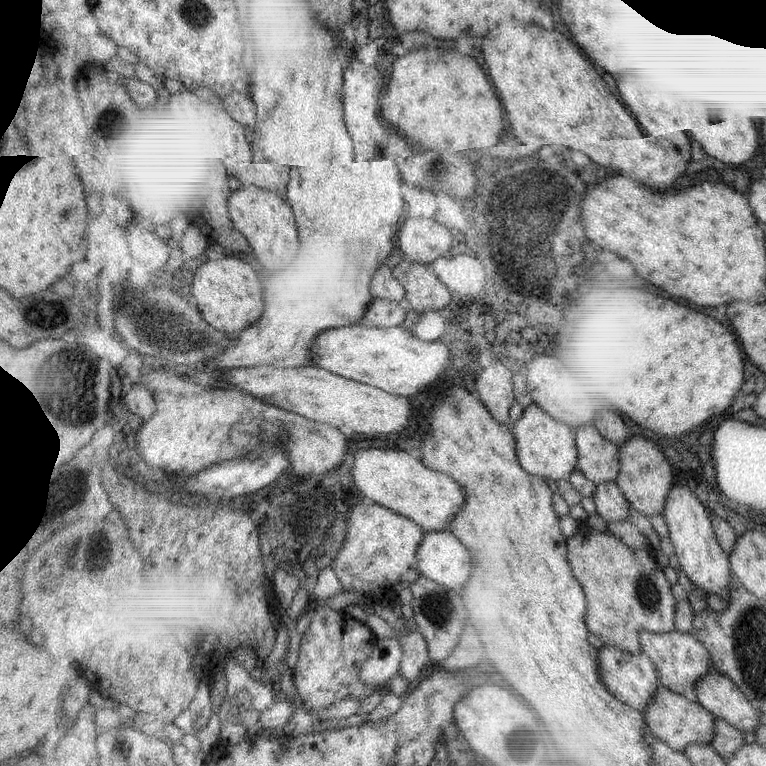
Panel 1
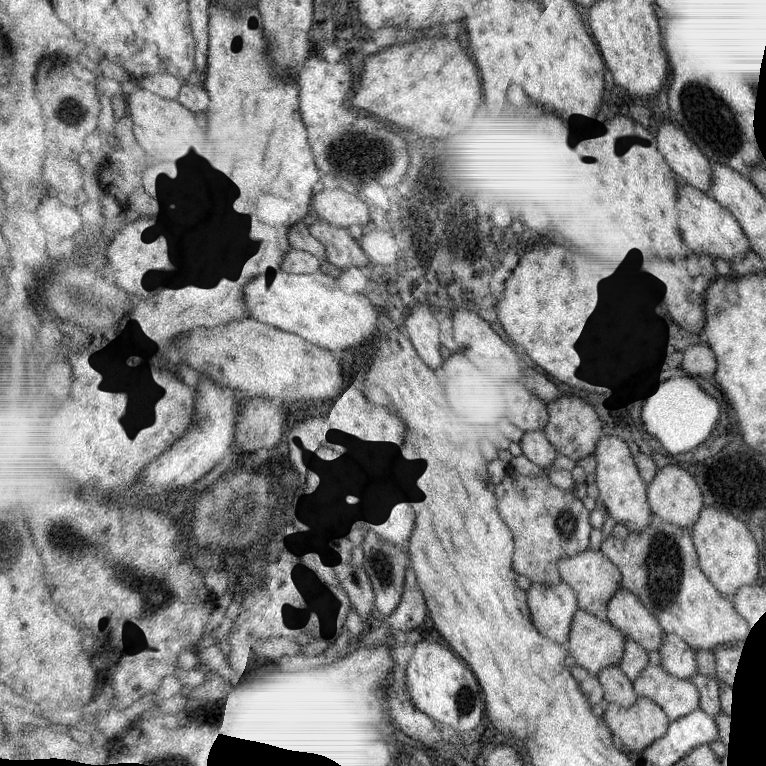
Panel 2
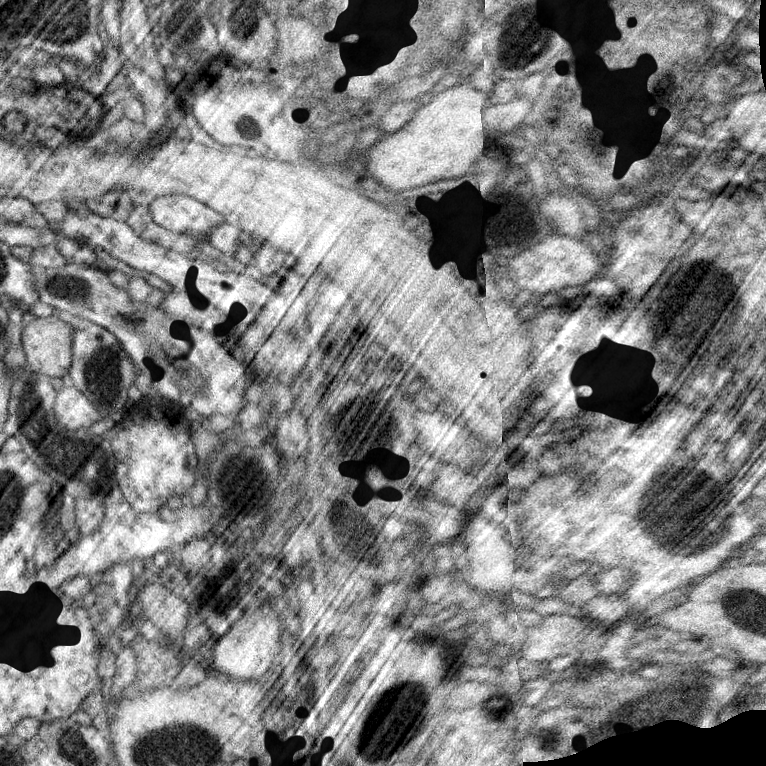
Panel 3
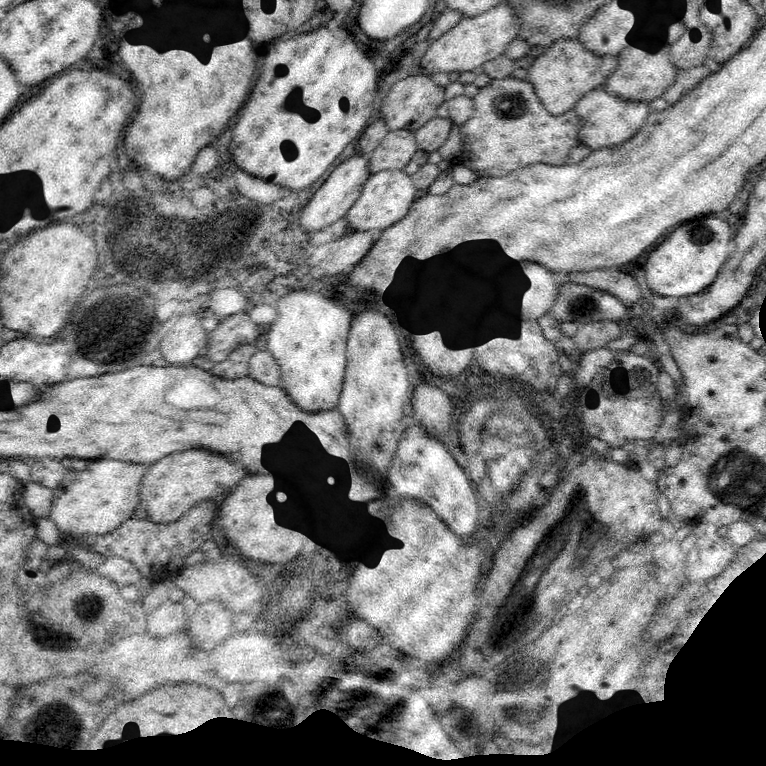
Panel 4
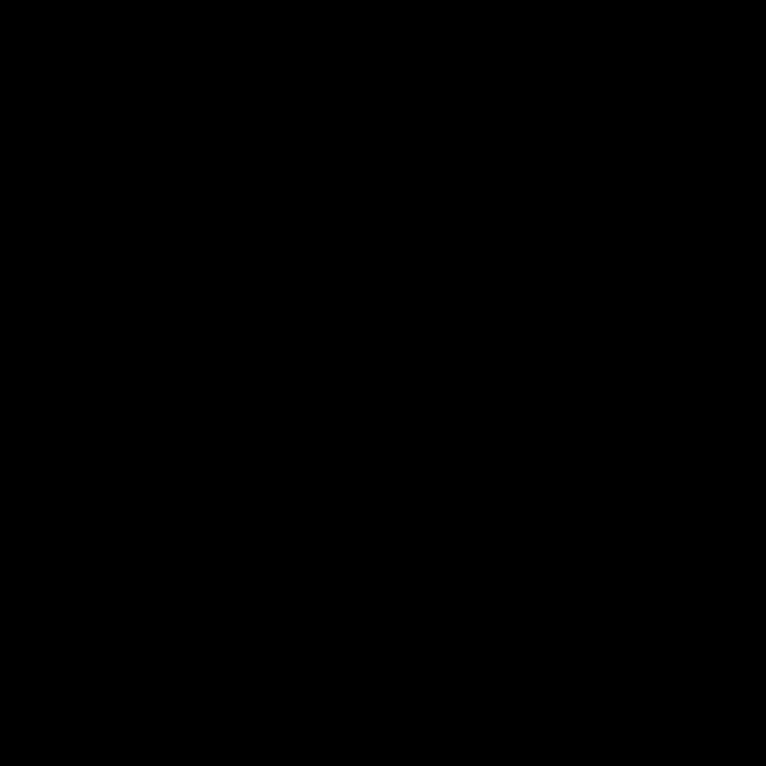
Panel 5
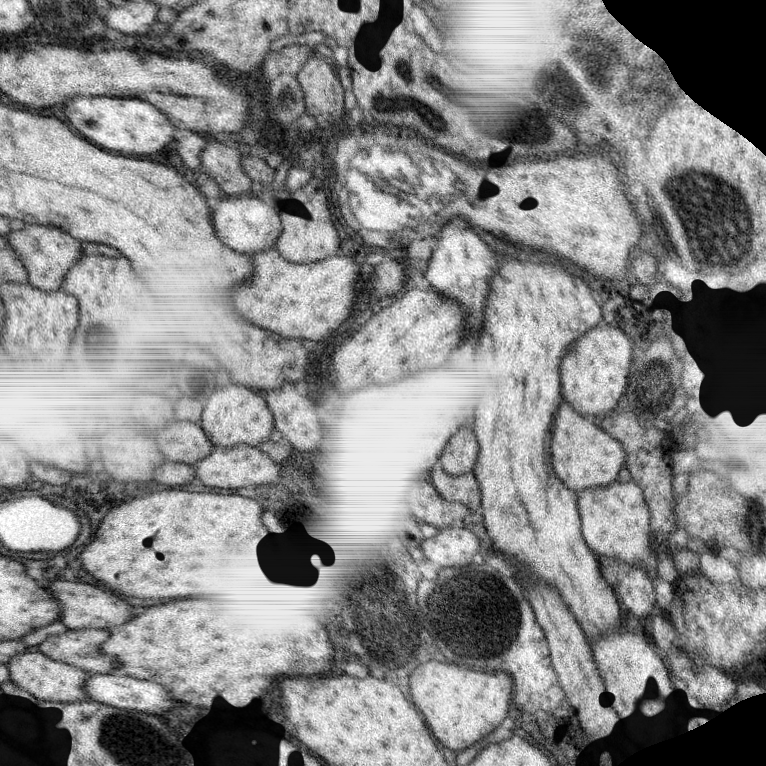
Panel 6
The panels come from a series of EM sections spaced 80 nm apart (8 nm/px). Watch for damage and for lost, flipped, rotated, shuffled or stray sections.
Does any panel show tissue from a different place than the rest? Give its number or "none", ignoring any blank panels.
3

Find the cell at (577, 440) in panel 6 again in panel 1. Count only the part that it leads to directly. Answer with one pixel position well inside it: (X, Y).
(268, 221)

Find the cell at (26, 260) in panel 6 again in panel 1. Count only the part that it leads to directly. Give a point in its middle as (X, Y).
(629, 678)

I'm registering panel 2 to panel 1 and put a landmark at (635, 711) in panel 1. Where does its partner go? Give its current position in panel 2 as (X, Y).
(553, 640)

